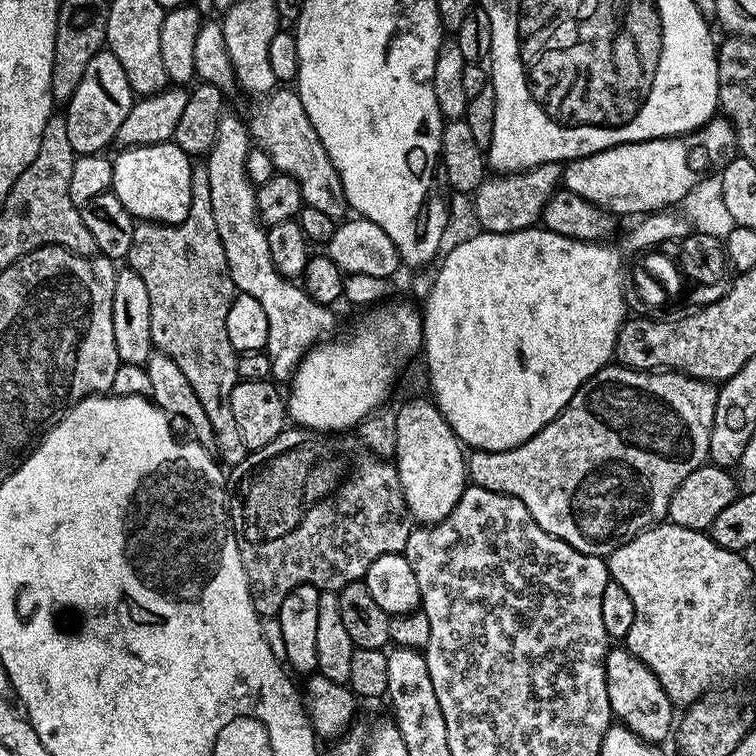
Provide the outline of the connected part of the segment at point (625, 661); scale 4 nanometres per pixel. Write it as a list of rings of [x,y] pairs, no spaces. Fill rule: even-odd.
[[[627,646],[609,647],[608,657],[604,660],[606,670],[606,694],[610,694],[608,707],[619,723],[625,724],[631,732],[653,746],[663,745],[664,739],[674,732],[674,705],[672,699],[662,690],[662,682],[654,678],[654,670],[639,660]]]

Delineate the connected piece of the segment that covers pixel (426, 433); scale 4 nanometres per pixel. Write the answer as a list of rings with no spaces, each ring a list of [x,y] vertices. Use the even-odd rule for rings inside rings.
[[[431,399],[408,400],[396,408],[398,418],[398,446],[394,463],[398,470],[398,480],[402,482],[402,492],[406,498],[408,515],[420,526],[431,526],[442,522],[458,506],[458,498],[462,498],[469,483],[468,462],[465,445],[454,434],[454,430],[446,422],[446,418],[436,409]]]

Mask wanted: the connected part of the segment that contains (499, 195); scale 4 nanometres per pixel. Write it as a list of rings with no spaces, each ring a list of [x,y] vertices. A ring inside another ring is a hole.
[[[539,164],[522,172],[496,174],[484,181],[474,193],[476,220],[486,232],[517,232],[541,223],[549,196],[562,180],[560,164]]]

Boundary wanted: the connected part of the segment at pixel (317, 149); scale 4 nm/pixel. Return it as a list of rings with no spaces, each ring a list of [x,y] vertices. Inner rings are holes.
[[[276,90],[259,102],[261,104],[257,106],[252,120],[247,121],[255,147],[270,154],[277,173],[295,178],[307,207],[322,210],[322,214],[329,216],[333,222],[343,221],[350,209],[342,190],[342,178],[338,178],[338,170],[334,170],[334,162],[330,162],[326,146],[322,146],[322,138],[318,138],[318,130],[314,130],[314,126],[310,126],[310,118],[306,118],[306,106],[302,106],[299,92]]]

